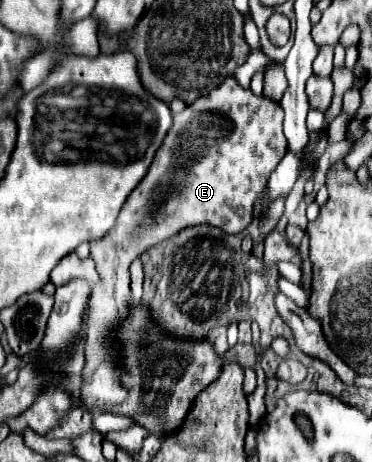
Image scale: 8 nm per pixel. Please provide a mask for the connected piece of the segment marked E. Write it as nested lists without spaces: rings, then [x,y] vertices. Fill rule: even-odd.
[[[226,77],[226,81],[212,89],[210,93],[198,97],[192,105],[188,105],[178,117],[174,117],[174,125],[170,127],[162,147],[156,151],[156,157],[140,181],[140,185],[128,195],[116,225],[104,239],[98,239],[90,247],[90,257],[96,263],[96,271],[102,277],[102,283],[92,287],[90,295],[90,315],[88,315],[88,339],[86,339],[86,367],[84,367],[84,397],[86,405],[102,409],[122,403],[128,397],[128,391],[120,385],[120,377],[124,371],[114,365],[116,345],[110,339],[110,329],[116,327],[118,319],[122,319],[128,311],[130,299],[130,263],[140,257],[150,247],[160,241],[176,235],[178,231],[194,225],[212,225],[222,229],[228,235],[238,235],[252,221],[252,205],[266,187],[266,181],[280,163],[286,153],[286,137],[282,133],[284,111],[280,105],[266,97],[256,97],[250,89],[242,89],[234,77]]]

